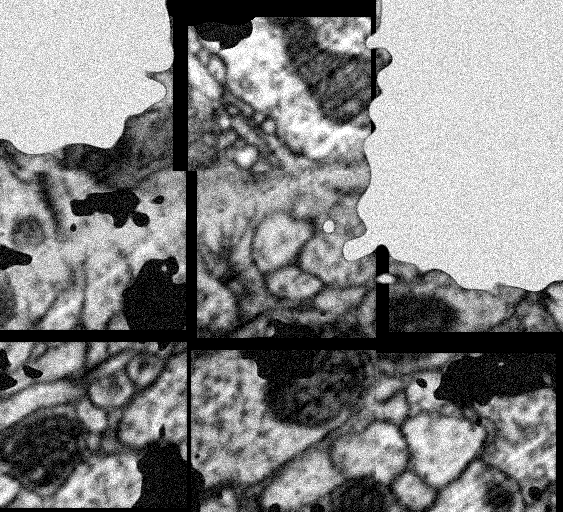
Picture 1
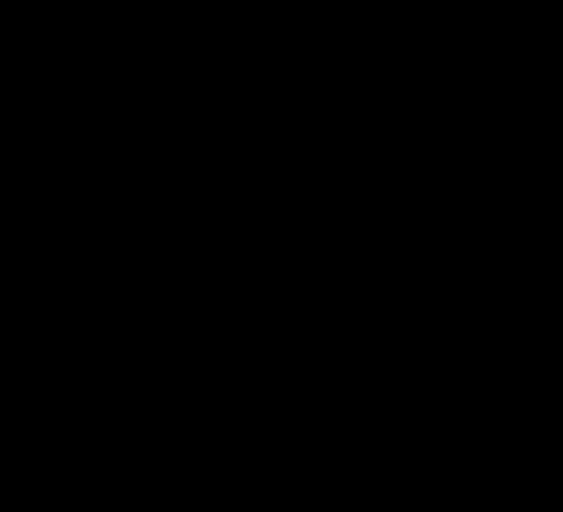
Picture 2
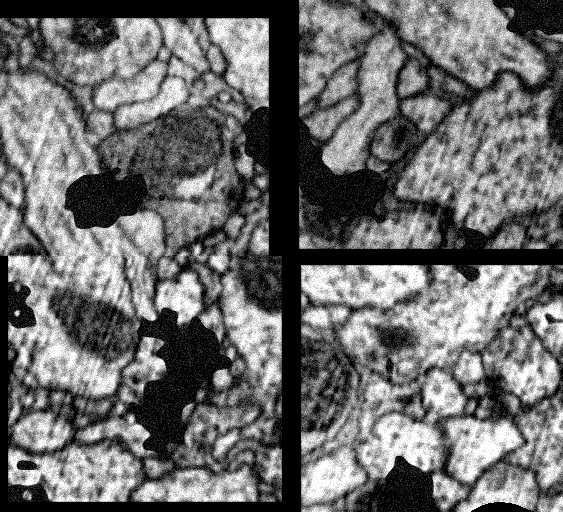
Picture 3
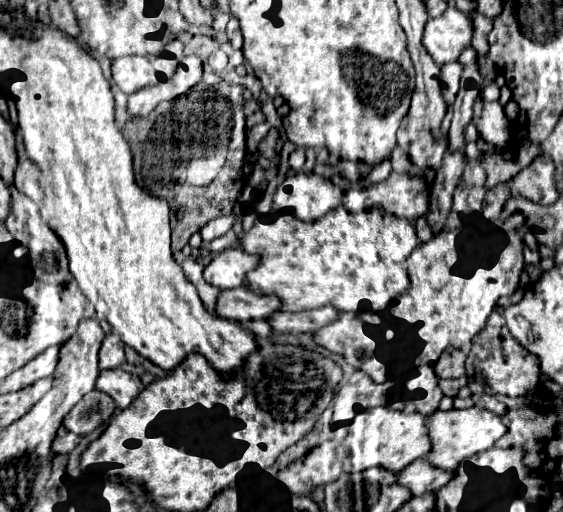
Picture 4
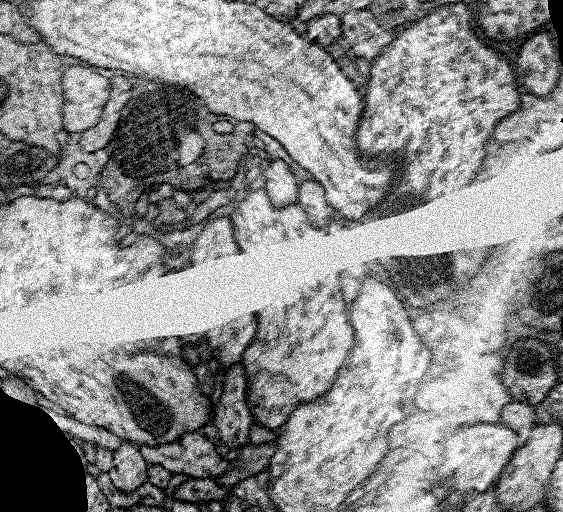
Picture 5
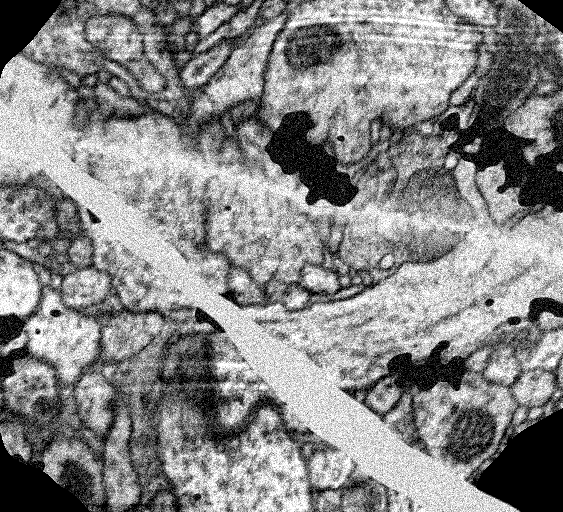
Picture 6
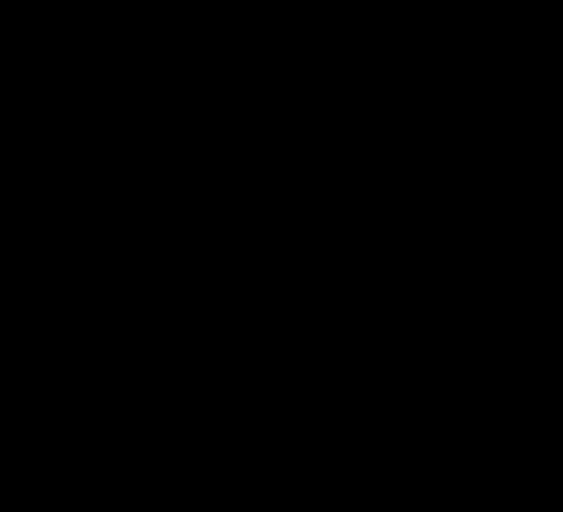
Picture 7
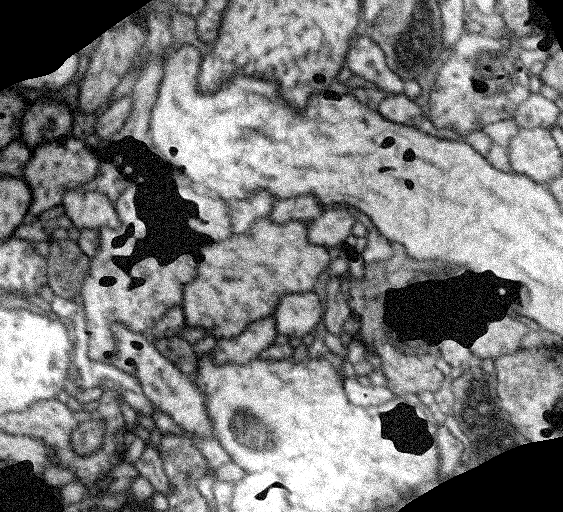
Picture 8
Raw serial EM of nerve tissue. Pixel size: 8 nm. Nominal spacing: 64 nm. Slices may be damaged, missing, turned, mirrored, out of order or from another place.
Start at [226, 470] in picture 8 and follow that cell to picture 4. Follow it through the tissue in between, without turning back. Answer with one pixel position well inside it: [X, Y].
[451, 74]

